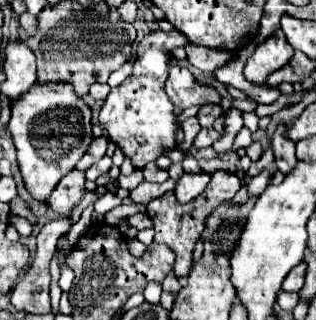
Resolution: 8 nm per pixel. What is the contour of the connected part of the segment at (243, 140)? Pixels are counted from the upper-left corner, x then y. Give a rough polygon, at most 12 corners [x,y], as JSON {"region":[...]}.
{"region":[[247,127],[237,133],[231,151],[251,145],[251,131]]}

